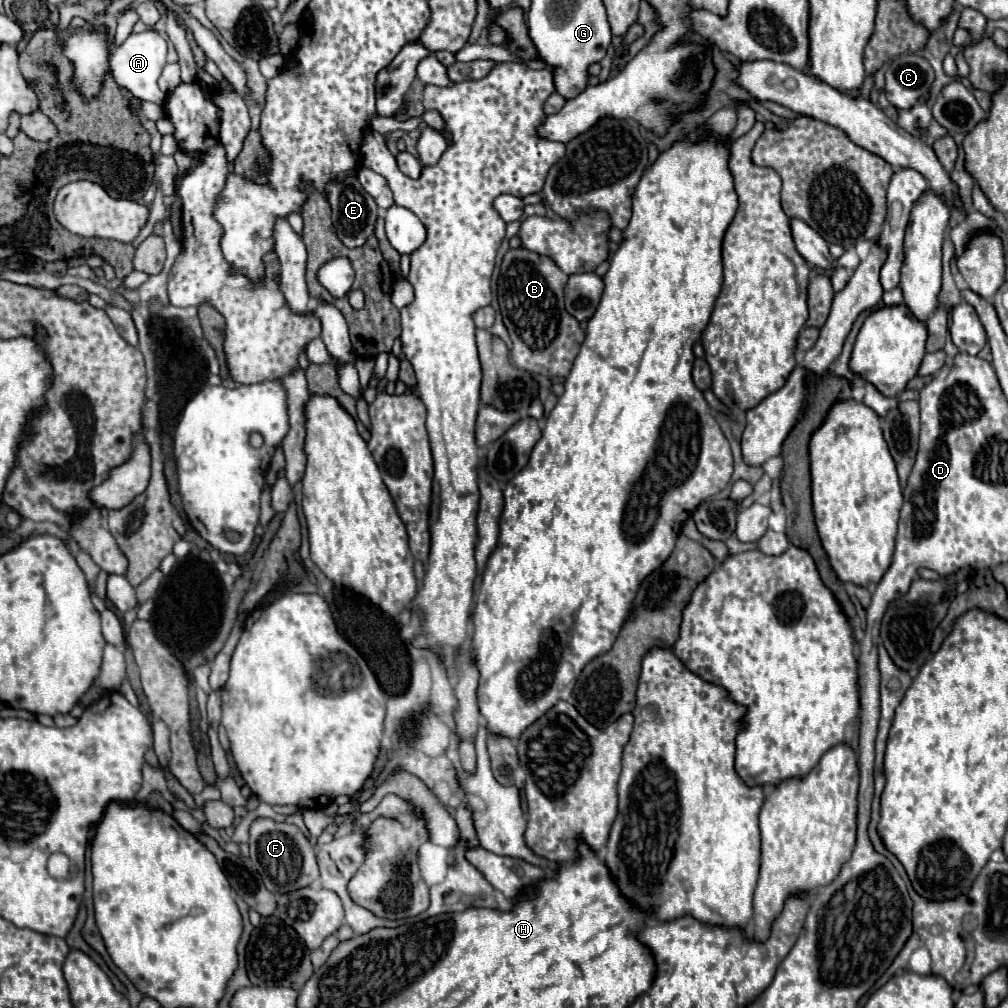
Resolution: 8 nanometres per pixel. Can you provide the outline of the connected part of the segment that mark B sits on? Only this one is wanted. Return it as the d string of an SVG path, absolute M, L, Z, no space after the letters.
M510 249L500 267L498 303L504 325L512 339L512 365L546 377L566 377L574 365L584 331L578 321L564 309L564 285L568 275L558 269L550 257L542 257L528 249Z

